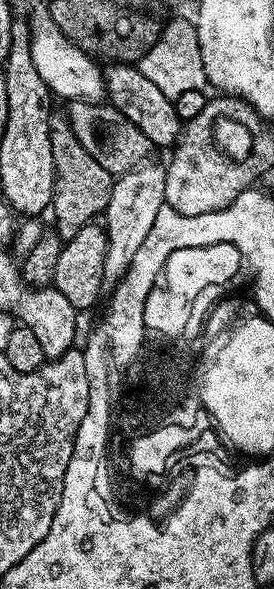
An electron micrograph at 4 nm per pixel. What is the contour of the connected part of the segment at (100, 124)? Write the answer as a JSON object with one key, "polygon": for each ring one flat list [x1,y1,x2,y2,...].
{"polygon":[[73,101,66,106,65,116,68,123,73,127,73,135,81,139,81,147,105,167,113,175,127,173,132,169,139,168,148,160,147,157,153,152,153,146,125,115,121,115,110,103,100,103,98,101]]}

